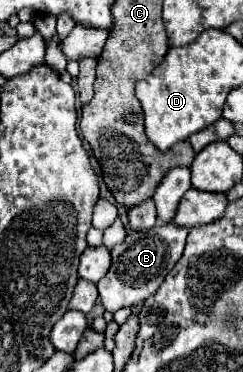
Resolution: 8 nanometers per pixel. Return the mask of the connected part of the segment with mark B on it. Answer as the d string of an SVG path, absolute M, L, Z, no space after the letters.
M156 225L148 231L132 231L128 233L126 241L112 249L112 267L110 271L98 281L98 293L102 307L110 313L116 313L122 307L132 307L144 303L150 295L158 291L164 281L164 275L176 265L184 251L188 229L170 225Z

